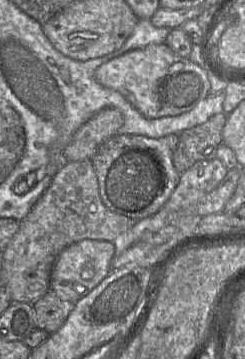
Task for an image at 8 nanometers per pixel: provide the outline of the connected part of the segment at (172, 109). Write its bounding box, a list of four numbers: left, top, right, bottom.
[95,43,211,117]

